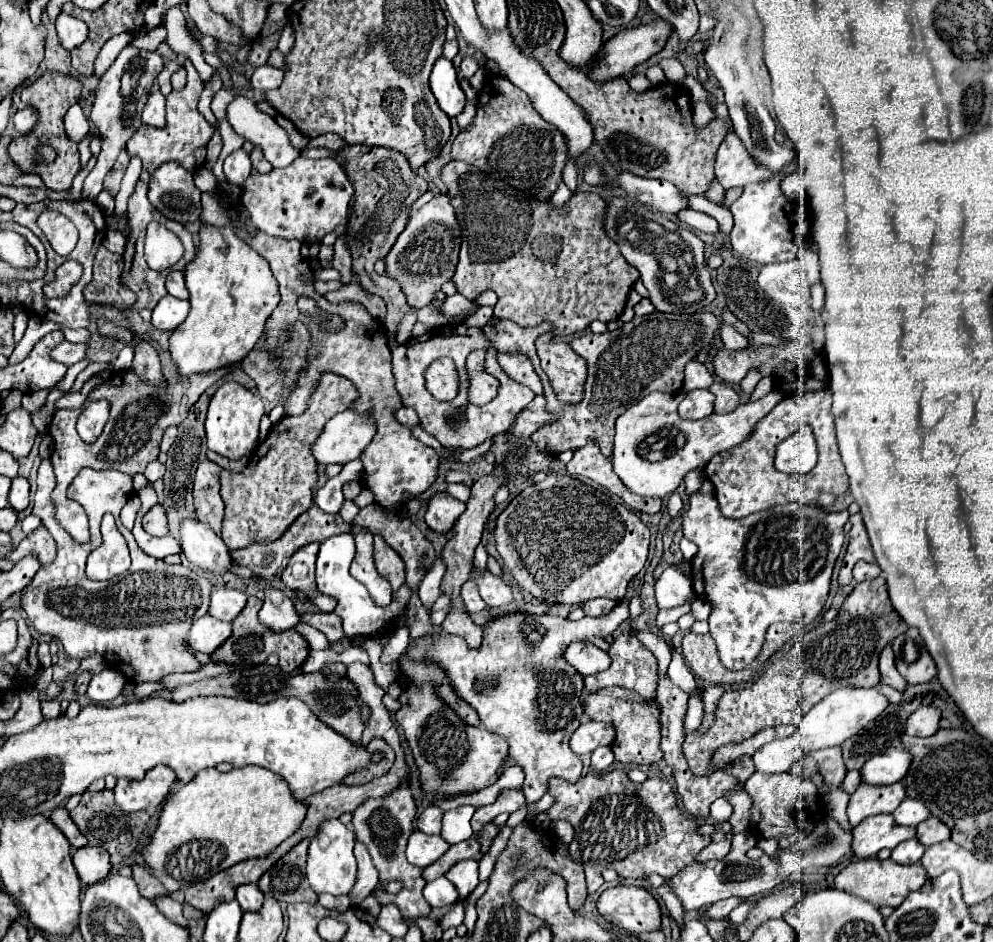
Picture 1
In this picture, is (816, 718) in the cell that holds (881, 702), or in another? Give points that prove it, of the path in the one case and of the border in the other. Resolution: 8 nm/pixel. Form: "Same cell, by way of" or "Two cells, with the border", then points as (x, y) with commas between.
Same cell, by way of (819, 721)

